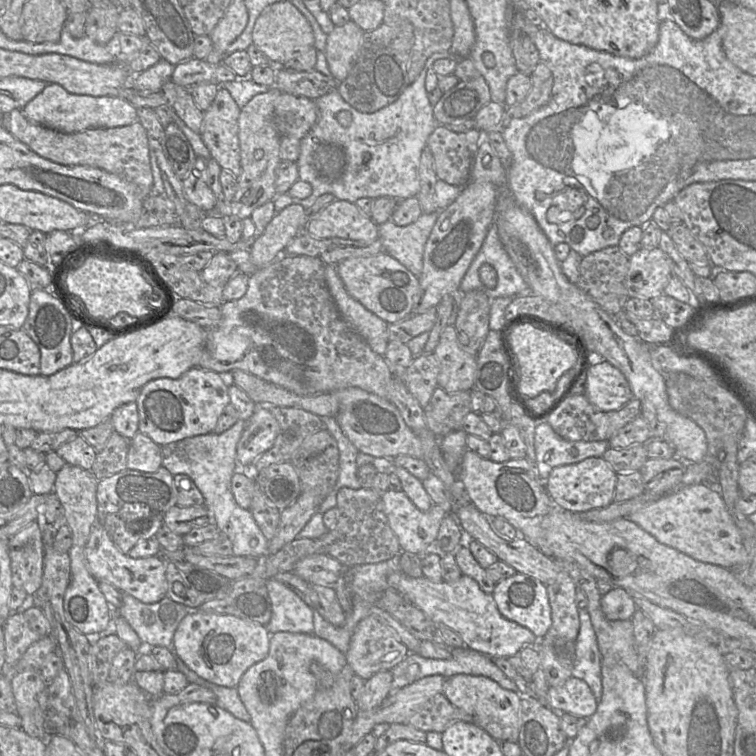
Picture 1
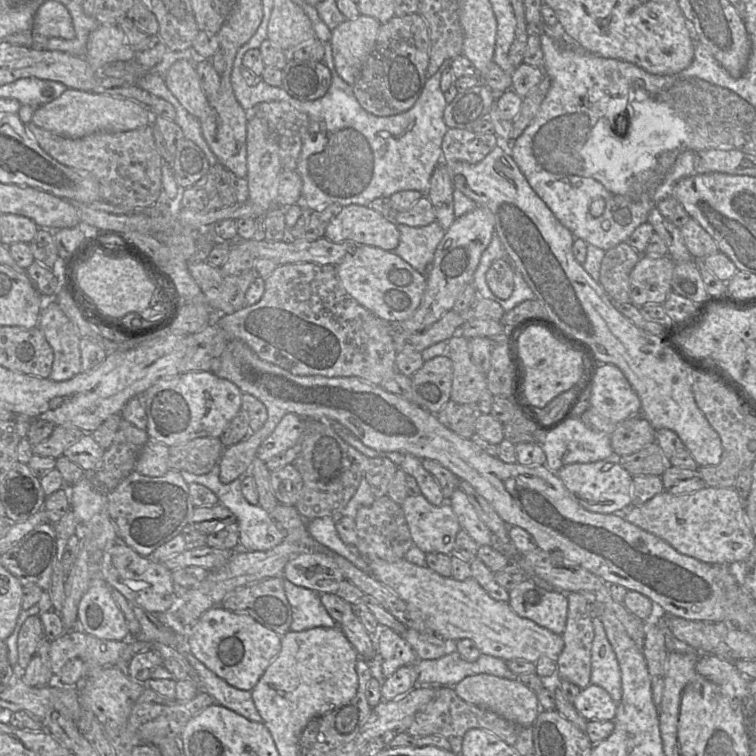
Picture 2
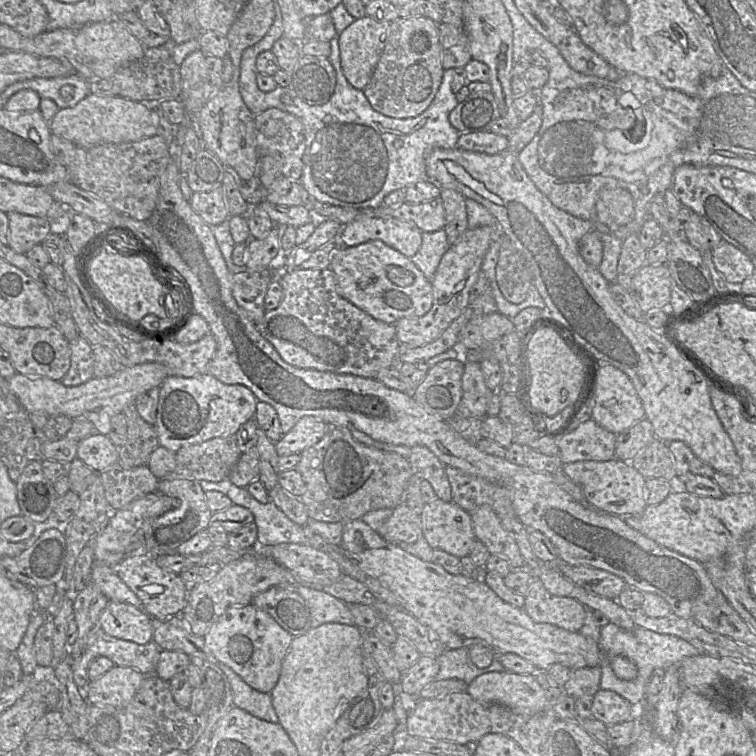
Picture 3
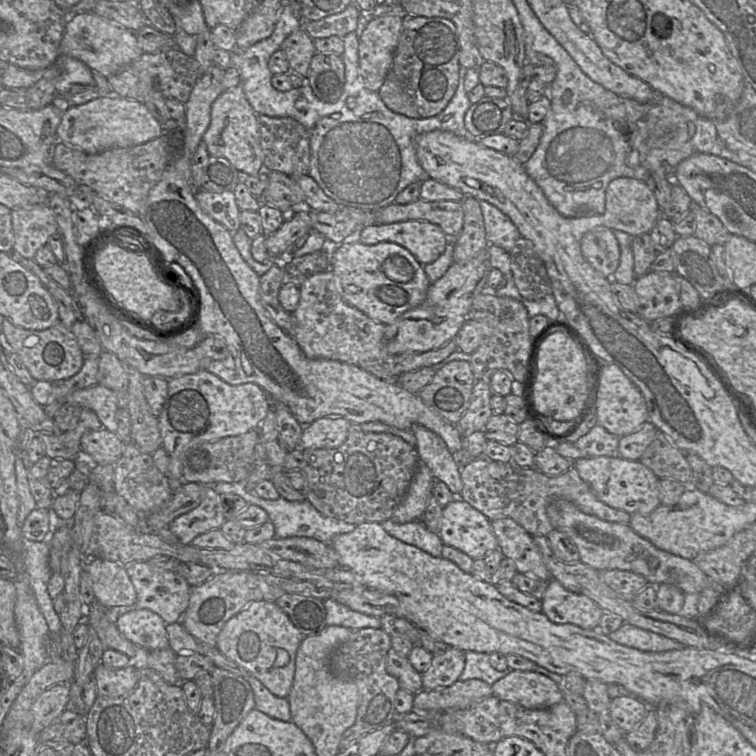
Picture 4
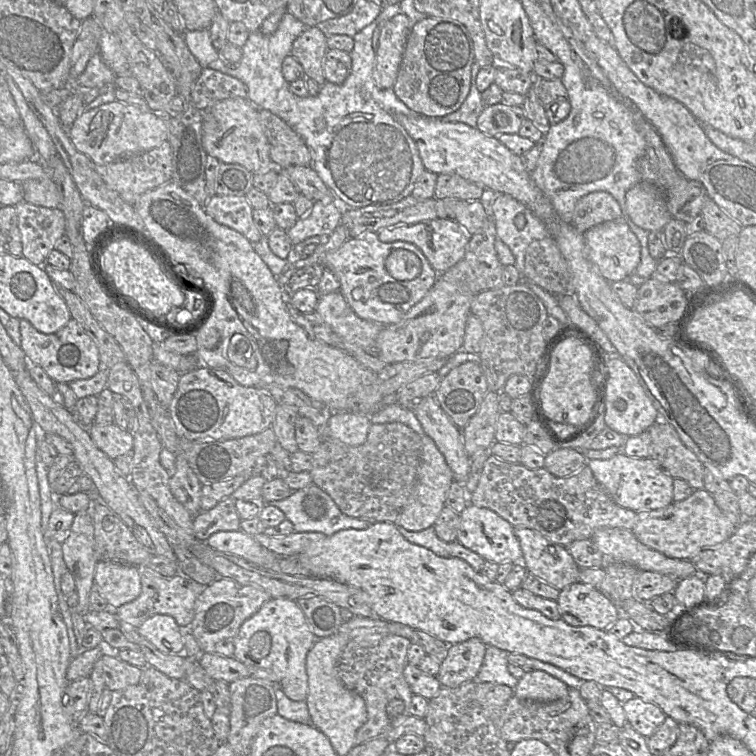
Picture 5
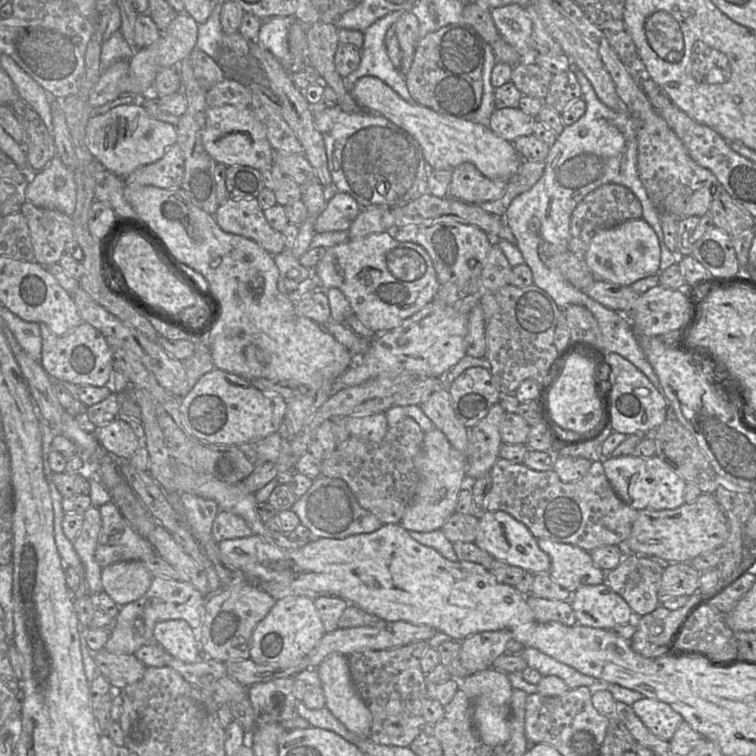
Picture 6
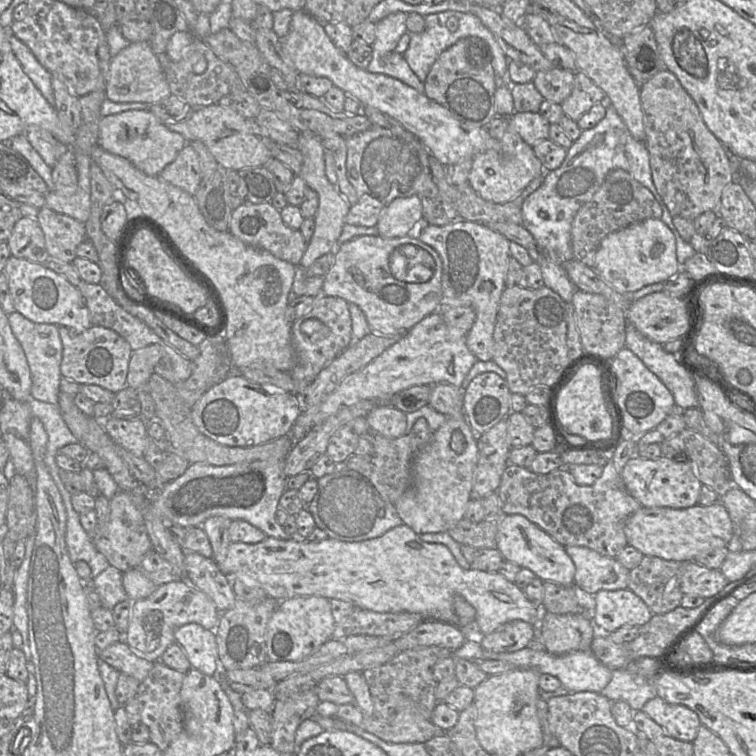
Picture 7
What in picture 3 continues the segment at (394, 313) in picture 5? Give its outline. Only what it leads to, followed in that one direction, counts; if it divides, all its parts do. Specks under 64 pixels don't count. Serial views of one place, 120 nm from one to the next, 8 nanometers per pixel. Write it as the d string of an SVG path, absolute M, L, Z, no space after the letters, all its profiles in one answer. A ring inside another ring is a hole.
M381 240L335 250L329 268L335 274L338 293L378 321L394 325L402 318L423 316L432 308L431 280L411 258Z

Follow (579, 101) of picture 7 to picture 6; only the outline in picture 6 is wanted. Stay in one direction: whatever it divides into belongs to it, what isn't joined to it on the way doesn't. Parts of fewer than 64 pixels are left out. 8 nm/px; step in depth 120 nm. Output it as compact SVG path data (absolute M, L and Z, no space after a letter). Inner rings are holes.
M573 70L555 74L552 77L549 91L543 100L558 113L562 113L570 104L582 99L582 91Z

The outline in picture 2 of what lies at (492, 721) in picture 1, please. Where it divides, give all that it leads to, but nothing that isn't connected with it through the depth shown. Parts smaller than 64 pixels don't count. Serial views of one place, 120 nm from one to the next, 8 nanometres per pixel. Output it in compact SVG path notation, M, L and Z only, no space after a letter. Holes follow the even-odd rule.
M477 674L464 678L453 689L465 702L490 710L520 726L531 726L541 711L536 693L517 680Z

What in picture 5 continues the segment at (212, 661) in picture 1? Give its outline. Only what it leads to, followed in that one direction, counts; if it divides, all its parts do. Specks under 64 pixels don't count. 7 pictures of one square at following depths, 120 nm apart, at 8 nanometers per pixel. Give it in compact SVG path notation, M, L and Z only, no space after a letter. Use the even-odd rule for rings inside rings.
M271 598L241 625L233 657L248 667L274 673L289 699L306 701L309 692L306 657L317 639L296 600Z

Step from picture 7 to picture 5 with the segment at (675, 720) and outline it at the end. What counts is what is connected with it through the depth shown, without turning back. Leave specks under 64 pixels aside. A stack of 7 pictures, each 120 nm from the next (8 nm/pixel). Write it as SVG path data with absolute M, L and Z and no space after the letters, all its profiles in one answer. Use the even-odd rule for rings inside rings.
M639 697L622 705L628 726L646 738L652 736L668 717L658 706Z

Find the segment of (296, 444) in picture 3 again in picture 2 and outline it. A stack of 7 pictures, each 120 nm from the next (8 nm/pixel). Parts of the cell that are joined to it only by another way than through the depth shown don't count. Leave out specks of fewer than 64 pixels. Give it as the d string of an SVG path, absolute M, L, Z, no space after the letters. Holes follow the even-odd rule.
M294 413L283 416L274 431L261 443L256 457L267 462L272 457L294 446L304 428L304 419Z

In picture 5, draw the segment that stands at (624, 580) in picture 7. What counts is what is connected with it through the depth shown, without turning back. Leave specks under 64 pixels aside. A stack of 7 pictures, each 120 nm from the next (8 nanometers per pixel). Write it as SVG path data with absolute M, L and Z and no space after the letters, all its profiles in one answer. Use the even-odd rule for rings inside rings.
M514 527L522 550L522 564L532 574L558 590L579 582L580 568L567 547L555 544L538 531Z

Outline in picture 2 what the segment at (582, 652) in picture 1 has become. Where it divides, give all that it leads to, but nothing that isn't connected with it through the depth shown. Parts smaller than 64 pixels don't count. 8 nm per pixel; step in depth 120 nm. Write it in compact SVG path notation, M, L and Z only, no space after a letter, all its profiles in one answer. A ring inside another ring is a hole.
M592 619L594 638L591 646L591 684L605 689L618 703L622 696L621 674L615 652L607 639L603 622Z

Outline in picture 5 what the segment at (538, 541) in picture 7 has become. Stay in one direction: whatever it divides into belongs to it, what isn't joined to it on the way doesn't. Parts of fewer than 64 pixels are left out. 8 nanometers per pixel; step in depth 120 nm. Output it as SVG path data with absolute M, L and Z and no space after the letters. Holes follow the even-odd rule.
M471 503L459 514L461 523L457 542L480 555L485 561L501 564L504 562L521 563L523 554L514 527L497 513Z

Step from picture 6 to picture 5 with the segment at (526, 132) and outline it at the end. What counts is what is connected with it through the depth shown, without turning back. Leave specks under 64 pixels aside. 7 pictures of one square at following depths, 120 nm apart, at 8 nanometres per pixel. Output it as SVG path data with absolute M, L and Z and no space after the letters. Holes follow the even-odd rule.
M498 103L486 106L477 119L476 128L485 135L499 137L503 134L518 134L526 120L520 106Z

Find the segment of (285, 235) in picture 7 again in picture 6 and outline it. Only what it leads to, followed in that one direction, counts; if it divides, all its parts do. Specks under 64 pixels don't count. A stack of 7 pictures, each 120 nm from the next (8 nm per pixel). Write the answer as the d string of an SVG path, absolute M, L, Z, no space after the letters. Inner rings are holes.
M227 199L219 205L214 218L223 231L253 240L271 255L285 250L284 236L268 224L256 199Z

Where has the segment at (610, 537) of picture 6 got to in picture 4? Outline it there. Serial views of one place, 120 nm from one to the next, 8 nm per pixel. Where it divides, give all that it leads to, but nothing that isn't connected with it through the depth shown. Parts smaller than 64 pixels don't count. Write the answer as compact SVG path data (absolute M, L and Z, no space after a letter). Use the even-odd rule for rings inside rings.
M481 454L469 463L460 465L463 483L459 496L484 514L490 521L511 518L531 536L547 536L554 529L547 507L555 499L566 499L586 514L616 523L629 524L631 514L613 508L597 498L589 485L579 476L575 467L558 476L548 476L535 468L522 468L513 461L502 463Z

